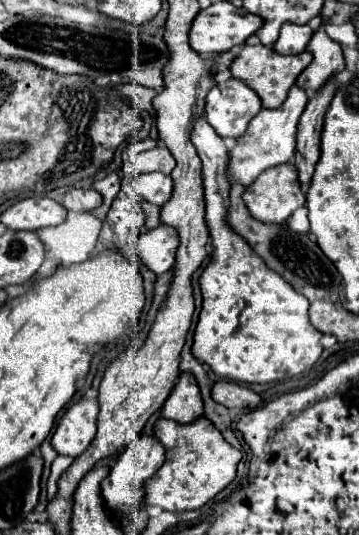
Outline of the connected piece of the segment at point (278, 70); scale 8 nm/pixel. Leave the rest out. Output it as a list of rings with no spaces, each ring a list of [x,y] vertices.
[[[244,45],[242,51],[234,57],[234,61],[230,63],[230,71],[234,79],[244,81],[250,89],[254,89],[262,101],[262,105],[266,109],[276,109],[284,103],[288,89],[296,83],[298,75],[308,67],[308,63],[312,61],[312,55],[308,51],[298,53],[298,55],[280,55],[270,47],[264,45]]]

